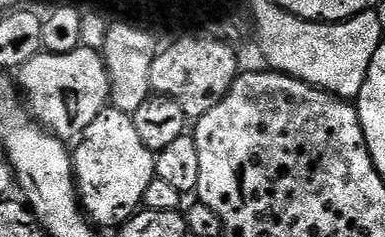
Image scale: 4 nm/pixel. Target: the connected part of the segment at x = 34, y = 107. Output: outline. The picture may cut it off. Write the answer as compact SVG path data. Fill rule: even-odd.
M79 46L71 53L63 53L62 55L40 53L23 64L19 68L19 74L21 74L19 87L23 92L24 98L25 95L29 98L27 107L31 112L32 118L62 141L76 140L81 132L87 129L87 125L91 125L91 121L95 121L95 117L99 117L99 113L110 106L109 74L105 68L104 54L100 50ZM61 103L65 106L65 111L57 111L60 109Z

